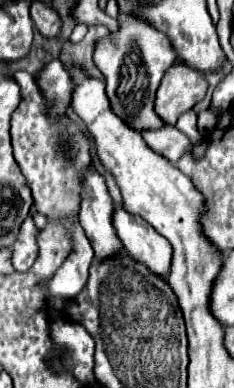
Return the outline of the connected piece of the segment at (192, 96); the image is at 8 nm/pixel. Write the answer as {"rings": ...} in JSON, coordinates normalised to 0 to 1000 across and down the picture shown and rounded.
{"rings":[[[752,162],[735,168],[667,235],[658,255],[658,286],[709,322],[752,322],[761,302],[795,286],[812,286],[846,260],[880,245],[880,204],[855,183]]]}

